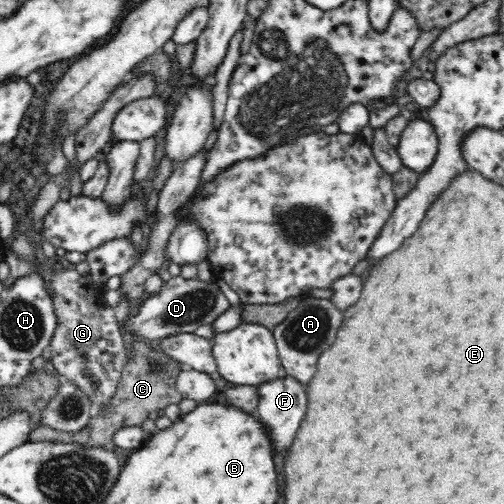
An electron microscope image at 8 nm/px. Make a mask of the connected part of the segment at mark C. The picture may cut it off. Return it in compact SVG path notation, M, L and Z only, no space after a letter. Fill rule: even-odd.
M136 340L135 360L129 360L122 370L122 378L117 394L112 398L108 410L99 415L94 414L84 430L78 434L62 432L50 427L50 425L32 428L29 434L29 442L61 442L62 444L79 444L84 448L103 448L114 451L113 436L117 430L126 426L141 426L147 419L148 413L158 408L166 408L170 404L180 404L183 399L181 393L176 389L176 378L182 369L182 364L170 358L164 352L152 351L149 344L143 340ZM156 363L158 368L151 368Z

